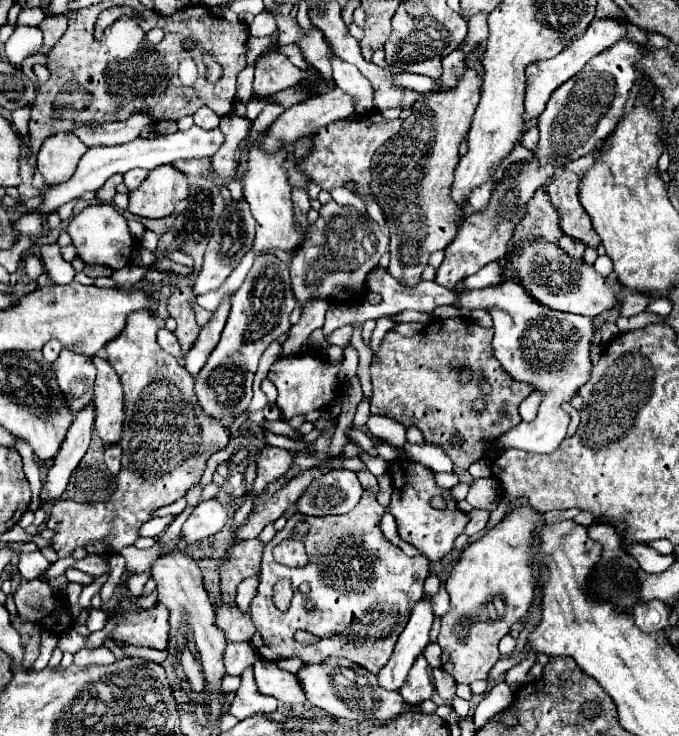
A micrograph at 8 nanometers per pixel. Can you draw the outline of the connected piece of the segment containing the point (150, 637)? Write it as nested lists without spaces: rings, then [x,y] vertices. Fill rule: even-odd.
[[[157,604],[151,610],[127,612],[113,616],[115,626],[107,636],[117,646],[149,646],[155,650],[167,650],[167,634],[169,634],[169,610]]]

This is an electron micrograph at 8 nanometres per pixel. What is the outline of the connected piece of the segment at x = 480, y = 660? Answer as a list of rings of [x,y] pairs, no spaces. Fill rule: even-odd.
[[[519,506],[483,538],[467,544],[461,552],[457,566],[451,570],[445,582],[451,606],[449,612],[441,618],[441,632],[437,640],[443,650],[441,668],[449,672],[457,684],[487,680],[489,670],[499,660],[499,640],[511,630],[515,622],[527,616],[527,610],[533,602],[535,576],[531,562],[537,552],[537,534],[533,530],[539,524],[567,518],[573,516],[539,514],[529,506]]]

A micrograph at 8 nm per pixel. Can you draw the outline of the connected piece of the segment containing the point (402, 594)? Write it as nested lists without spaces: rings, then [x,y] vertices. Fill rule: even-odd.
[[[365,490],[361,502],[349,514],[323,518],[293,514],[287,520],[287,526],[265,546],[259,572],[261,584],[251,602],[251,618],[256,632],[250,641],[265,660],[277,662],[281,658],[299,656],[305,660],[305,664],[317,664],[329,656],[341,656],[373,674],[387,664],[413,606],[423,596],[429,560],[425,556],[405,556],[383,536],[379,528],[383,512],[385,508],[373,494],[369,494],[369,490]],[[299,522],[309,524],[309,532],[303,536],[309,562],[303,568],[287,568],[273,560],[271,550],[285,538],[295,538],[295,526]],[[281,578],[289,578],[295,590],[291,608],[287,612],[279,612],[271,600],[273,584]],[[305,600],[315,602],[313,612],[305,610]],[[297,630],[317,636],[317,642],[299,644],[293,638]],[[331,630],[339,632],[337,640],[323,640]]]

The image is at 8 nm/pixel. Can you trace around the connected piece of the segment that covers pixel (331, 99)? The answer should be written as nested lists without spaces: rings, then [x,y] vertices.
[[[333,88],[331,92],[321,94],[319,98],[313,98],[313,100],[307,100],[307,102],[301,102],[301,104],[291,106],[291,108],[287,108],[287,110],[271,124],[269,134],[267,134],[265,140],[263,140],[263,150],[267,150],[267,152],[279,152],[281,146],[283,146],[283,142],[285,142],[285,144],[293,144],[297,138],[313,136],[319,128],[327,126],[329,122],[337,122],[337,120],[343,120],[343,118],[351,116],[355,104],[357,104],[355,96],[343,92],[341,88]]]

